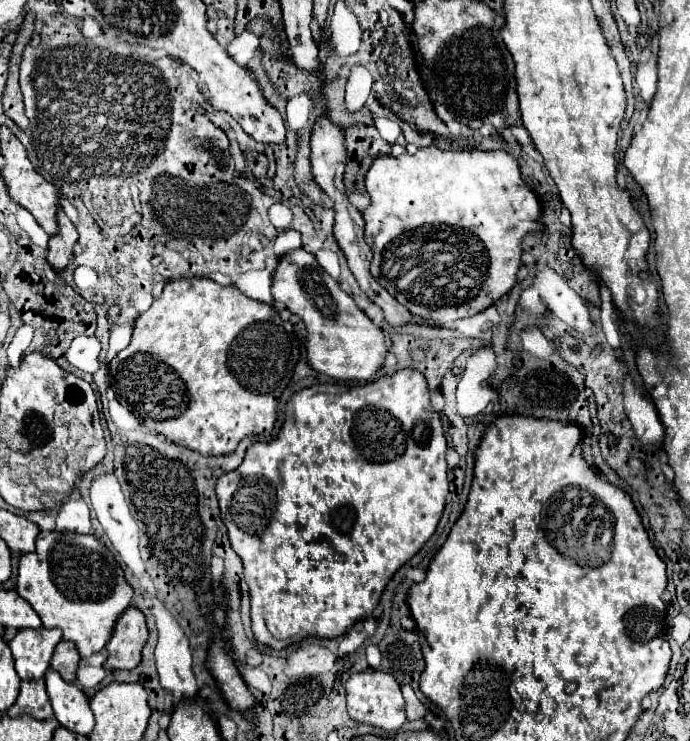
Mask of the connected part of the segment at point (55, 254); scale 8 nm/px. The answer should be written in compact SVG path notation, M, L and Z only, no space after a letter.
M58 208L58 234L50 236L48 242L48 262L54 270L62 270L70 264L72 258L72 246L78 240L78 232L70 218L64 214L62 208Z

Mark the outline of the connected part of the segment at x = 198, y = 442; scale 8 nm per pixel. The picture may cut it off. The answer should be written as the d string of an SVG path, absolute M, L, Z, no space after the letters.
M188 278L188 280L170 280L164 286L162 294L154 298L150 310L146 310L144 314L140 314L136 318L132 342L110 360L108 370L112 374L110 386L116 392L116 400L122 402L122 406L126 406L146 428L166 436L168 440L172 440L178 446L202 452L206 456L222 456L222 454L234 452L238 442L246 436L270 434L272 432L274 422L276 422L276 402L278 402L282 390L288 386L288 382L292 378L298 356L300 356L300 346L298 346L296 336L294 336L292 324L280 320L280 316L274 308L270 308L268 304L256 302L256 300L248 300L234 286L220 286L218 282L214 282L210 278Z

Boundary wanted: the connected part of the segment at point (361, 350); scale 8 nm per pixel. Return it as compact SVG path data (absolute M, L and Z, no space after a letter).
M298 248L278 260L272 296L306 324L306 356L316 372L344 382L374 380L374 374L382 368L384 354L388 352L384 346L384 332L368 320L368 316L354 304L352 296L338 288L338 282L316 264L316 258L310 252Z

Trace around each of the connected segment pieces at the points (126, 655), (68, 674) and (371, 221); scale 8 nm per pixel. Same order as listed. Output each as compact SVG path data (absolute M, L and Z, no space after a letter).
M130 606L116 622L114 634L106 646L108 670L134 670L142 660L142 648L148 640L148 628L144 614Z
M62 640L52 656L52 668L66 680L66 682L74 682L76 680L76 670L78 670L78 662L80 662L80 654L76 650L74 642L66 642Z
M426 146L420 148L416 154L408 154L404 152L402 156L394 158L394 156L380 156L372 162L368 174L366 174L366 192L370 196L370 206L362 212L364 216L364 240L368 242L370 250L372 250L372 260L370 260L370 274L374 276L374 280L378 280L378 284L382 284L400 304L404 304L412 314L418 314L422 318L432 318L438 326L450 322L450 320L458 320L458 318L468 318L474 316L478 312L482 312L484 308L496 304L498 300L502 300L514 286L516 282L516 272L520 268L520 240L524 234L528 232L538 232L542 230L542 222L540 222L540 202L538 196L526 186L526 182L520 178L520 168L518 168L518 160L508 154L506 150L492 150L492 152L482 152L482 150L440 150L436 146Z

